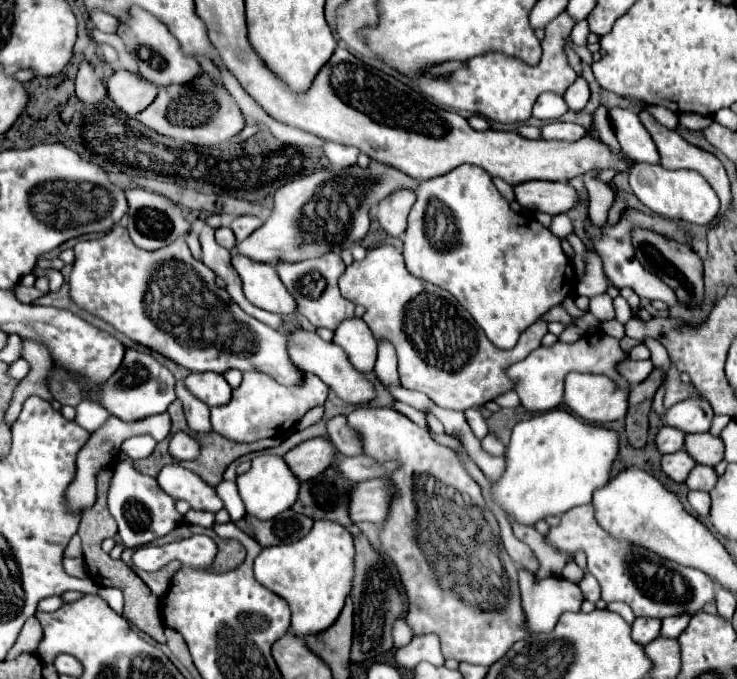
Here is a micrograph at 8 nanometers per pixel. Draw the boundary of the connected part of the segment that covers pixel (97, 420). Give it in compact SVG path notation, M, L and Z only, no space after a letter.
M82 401L76 406L75 410L77 410L75 422L89 432L97 430L107 420L105 409L91 401Z

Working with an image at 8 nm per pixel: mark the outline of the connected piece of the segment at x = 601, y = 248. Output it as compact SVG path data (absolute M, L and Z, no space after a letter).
M625 210L621 214L621 220L615 224L615 226L609 226L605 224L601 230L599 228L593 228L591 222L587 222L587 232L591 234L591 240L593 240L593 246L595 246L595 252L599 254L599 258L603 260L603 270L607 274L607 278L617 286L617 288L631 288L635 290L635 294L639 298L647 298L647 300L663 300L667 306L673 306L677 302L677 296L675 292L655 274L651 274L649 270L641 268L641 264L635 260L635 254L633 254L633 246L631 246L631 228L641 227L648 230L653 230L667 238L673 238L677 242L689 245L689 236L687 232L683 232L681 228L677 228L678 222L671 221L666 218L651 218L651 216L645 216L637 210Z

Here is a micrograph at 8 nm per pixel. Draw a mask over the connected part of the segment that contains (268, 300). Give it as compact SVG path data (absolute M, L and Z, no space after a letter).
M233 256L233 266L241 276L245 296L257 306L281 316L297 316L297 304L281 284L273 264L257 264L249 258Z

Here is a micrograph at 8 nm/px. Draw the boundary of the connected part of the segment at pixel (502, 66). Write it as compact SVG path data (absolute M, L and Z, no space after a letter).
M561 12L553 22L545 27L545 37L541 42L543 56L537 66L527 66L517 58L507 58L505 54L483 54L469 58L467 62L449 62L425 72L421 80L413 80L417 90L425 96L431 96L437 104L455 110L467 110L477 116L495 120L495 122L525 122L531 118L531 106L543 92L553 92L563 96L565 90L575 82L577 74L569 68L563 44L569 36L575 20L569 20L567 12Z

